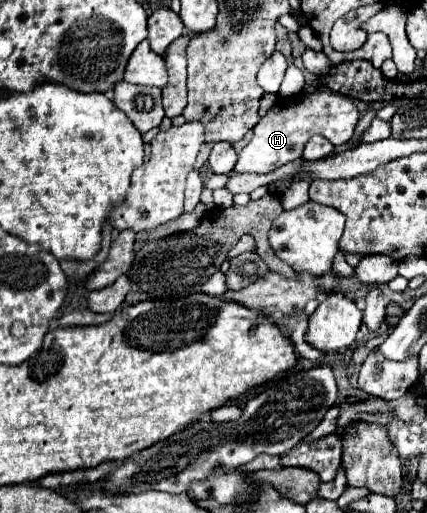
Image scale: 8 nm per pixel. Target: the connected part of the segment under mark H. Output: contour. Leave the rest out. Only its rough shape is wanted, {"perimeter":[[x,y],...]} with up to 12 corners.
{"perimeter":[[331,89],[279,101],[253,127],[237,173],[301,157],[313,135],[351,139],[361,113]]}

